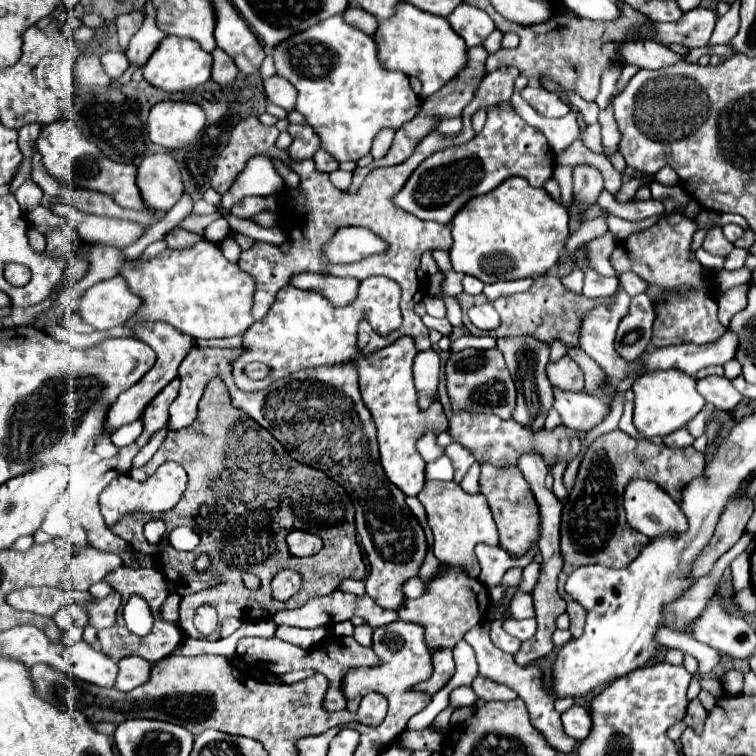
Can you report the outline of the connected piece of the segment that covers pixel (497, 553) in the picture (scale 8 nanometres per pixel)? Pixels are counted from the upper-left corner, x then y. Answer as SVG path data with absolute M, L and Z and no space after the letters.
M477 544L477 546L475 546L475 556L477 556L479 566L481 566L479 580L481 580L487 588L501 584L501 578L503 578L503 574L505 574L509 568L525 568L531 563L533 556L535 556L535 550L537 550L537 546L533 546L529 552L526 552L525 557L515 559L509 558L509 554L503 552L499 546Z

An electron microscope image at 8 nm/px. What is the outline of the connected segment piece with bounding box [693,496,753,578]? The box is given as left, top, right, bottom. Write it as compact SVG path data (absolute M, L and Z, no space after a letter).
M737 496L733 502L729 502L716 526L711 538L711 544L705 548L705 552L699 556L693 568L693 576L705 576L719 556L723 556L743 534L743 528L747 520L753 514L753 500L747 496Z

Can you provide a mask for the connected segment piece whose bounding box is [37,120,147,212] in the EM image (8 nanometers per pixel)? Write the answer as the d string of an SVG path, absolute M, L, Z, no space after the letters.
M55 120L53 124L45 124L37 138L37 148L41 152L41 164L49 176L67 182L67 186L71 188L95 190L107 194L123 208L147 212L135 184L137 168L133 164L121 164L121 162L113 162L111 158L105 158L105 154L97 150L97 144L89 142L89 138L85 138L81 128L73 126L73 122Z

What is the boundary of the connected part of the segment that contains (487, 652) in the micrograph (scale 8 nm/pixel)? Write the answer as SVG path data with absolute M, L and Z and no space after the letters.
M483 622L481 626L475 626L473 630L467 632L465 640L473 646L475 654L477 654L477 662L479 662L479 672L481 676L485 678L493 678L495 682L499 684L505 684L509 688L513 688L519 698L523 698L523 702L527 704L527 710L529 710L529 716L531 716L531 724L543 734L543 738L547 740L547 744L561 752L561 754L569 754L575 750L575 746L579 744L575 738L569 738L565 732L563 732L563 726L561 726L561 716L555 712L553 708L553 702L555 698L543 688L543 680L541 680L541 670L537 666L517 666L513 656L499 650L491 640L489 640L489 622Z

